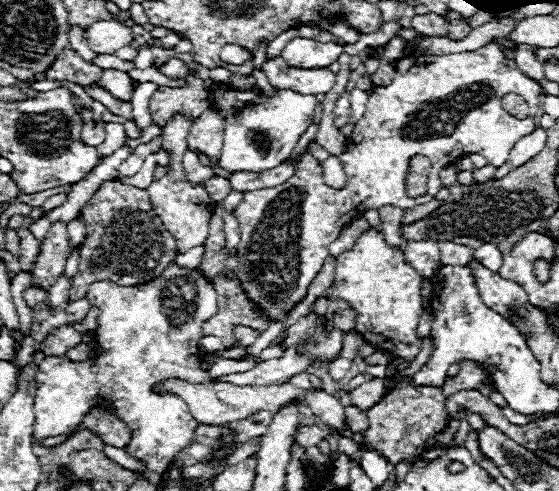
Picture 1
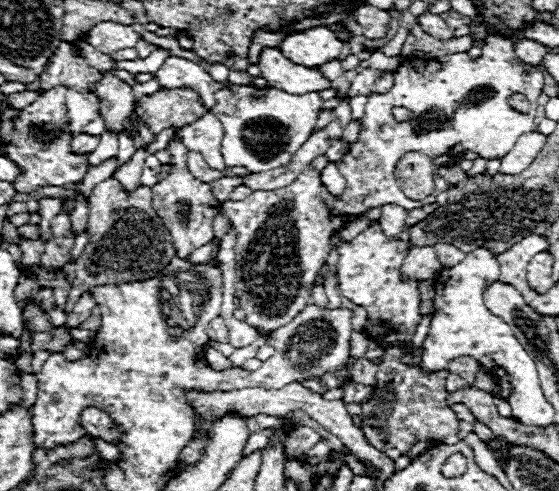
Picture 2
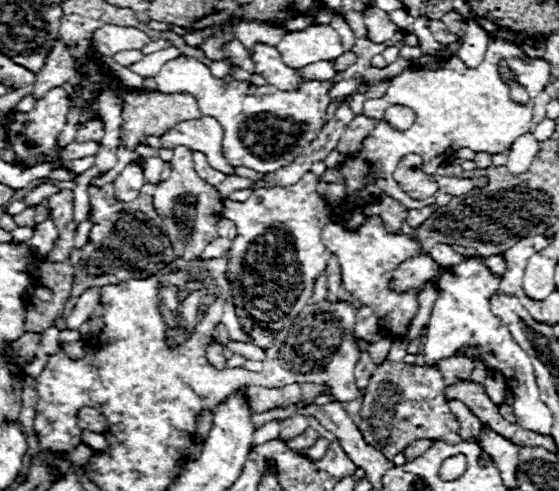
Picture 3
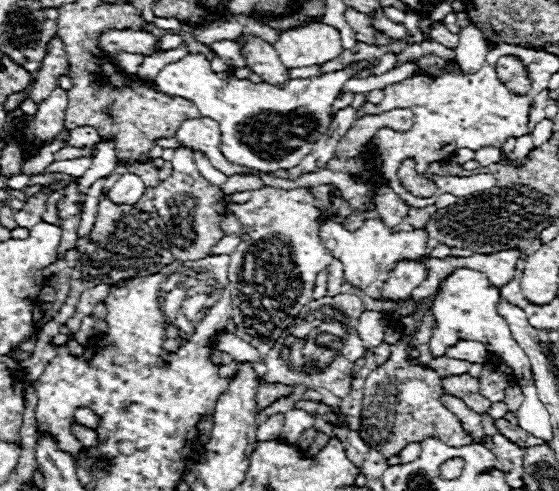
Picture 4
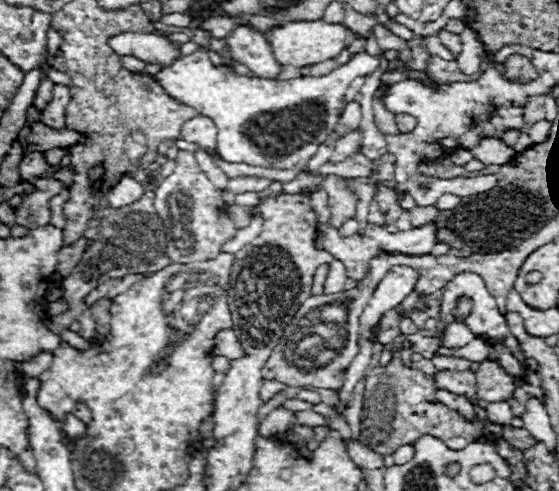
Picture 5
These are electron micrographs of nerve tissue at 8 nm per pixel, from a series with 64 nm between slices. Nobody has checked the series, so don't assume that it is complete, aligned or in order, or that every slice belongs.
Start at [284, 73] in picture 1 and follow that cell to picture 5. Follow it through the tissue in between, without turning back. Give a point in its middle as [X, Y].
[249, 47]

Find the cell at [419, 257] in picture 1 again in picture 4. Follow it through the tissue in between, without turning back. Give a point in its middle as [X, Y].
[407, 276]

